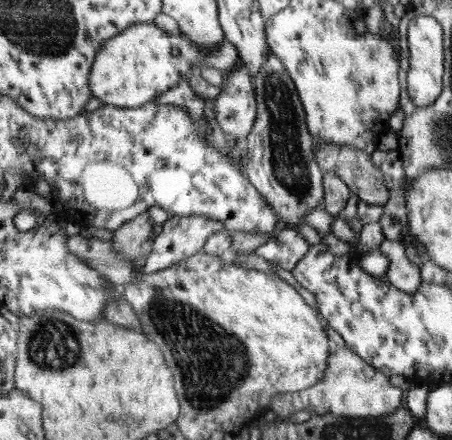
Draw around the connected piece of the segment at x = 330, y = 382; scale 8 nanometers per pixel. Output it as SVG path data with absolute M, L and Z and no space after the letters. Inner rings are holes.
M352 348L332 349L324 378L306 391L292 393L292 397L276 397L272 409L284 413L284 419L303 411L313 415L336 414L339 416L385 416L397 412L404 401L404 391L394 387L386 374L370 366Z

